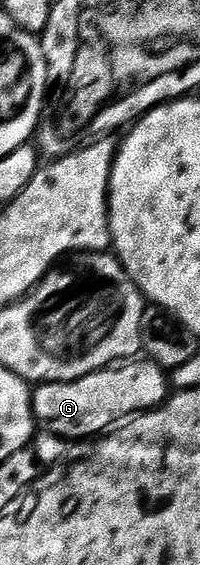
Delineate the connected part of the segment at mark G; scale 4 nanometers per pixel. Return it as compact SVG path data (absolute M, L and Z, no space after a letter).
M136 358L83 376L80 380L72 380L69 384L39 385L32 394L32 412L43 431L63 436L69 442L87 441L107 433L115 425L112 424L115 420L124 422L141 412L159 408L169 395L169 373L147 358Z

